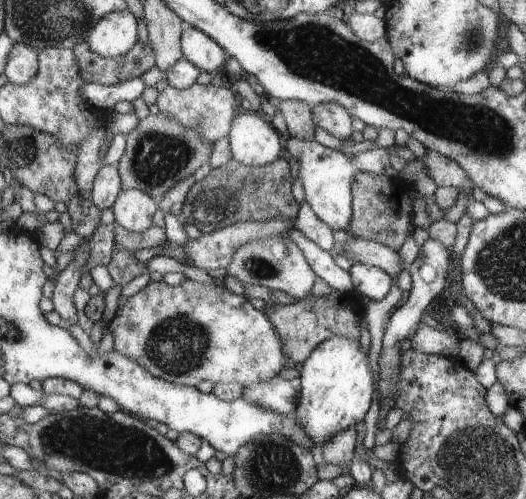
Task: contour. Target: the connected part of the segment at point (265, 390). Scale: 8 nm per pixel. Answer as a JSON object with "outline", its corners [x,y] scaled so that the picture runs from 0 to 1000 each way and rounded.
{"outline":[[[523,754],[506,766],[489,766],[464,776],[460,798],[489,816],[506,818],[532,832],[555,834],[572,796],[572,762],[538,762]]]}

